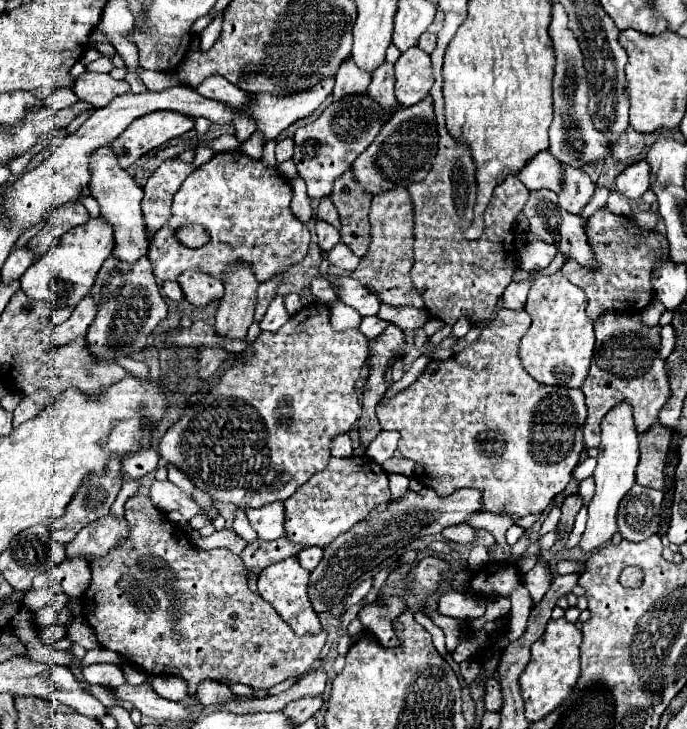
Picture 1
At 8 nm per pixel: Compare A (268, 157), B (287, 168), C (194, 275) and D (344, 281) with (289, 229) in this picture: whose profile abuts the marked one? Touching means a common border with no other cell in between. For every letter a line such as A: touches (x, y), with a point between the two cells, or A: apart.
A: touches (267, 167)
B: touches (284, 178)
C: touches (201, 270)
D: apart

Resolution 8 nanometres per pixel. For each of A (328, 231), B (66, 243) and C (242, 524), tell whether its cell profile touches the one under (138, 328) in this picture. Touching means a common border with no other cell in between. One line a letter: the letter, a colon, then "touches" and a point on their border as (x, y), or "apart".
A: apart
B: touches (98, 272)
C: apart

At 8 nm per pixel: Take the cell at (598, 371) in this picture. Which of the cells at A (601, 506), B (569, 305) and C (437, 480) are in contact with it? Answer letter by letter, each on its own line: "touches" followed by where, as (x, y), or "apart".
A: touches (610, 409)
B: touches (592, 355)
C: touches (586, 415)

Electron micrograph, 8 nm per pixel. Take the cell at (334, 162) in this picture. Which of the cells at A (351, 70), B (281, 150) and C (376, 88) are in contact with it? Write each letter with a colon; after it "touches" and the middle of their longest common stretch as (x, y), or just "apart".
A: touches (349, 94)
B: touches (293, 148)
C: touches (378, 102)

